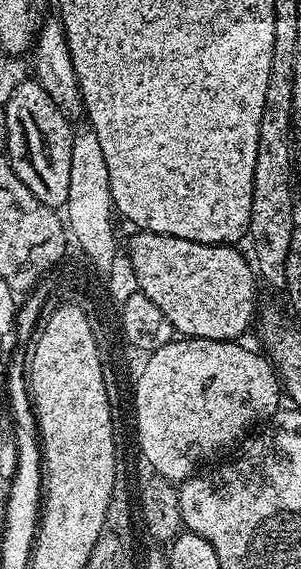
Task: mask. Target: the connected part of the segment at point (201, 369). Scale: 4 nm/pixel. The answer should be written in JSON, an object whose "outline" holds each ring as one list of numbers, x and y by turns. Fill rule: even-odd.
{"outline":[[180,336,152,351,150,362,140,371,134,385,136,442,145,460,153,466,152,470,166,481,173,484,185,482,203,467,200,466,203,462,211,463,215,454,230,449,244,437,247,439,281,409,282,387,272,363,263,353,255,354,240,345,244,344]]}

